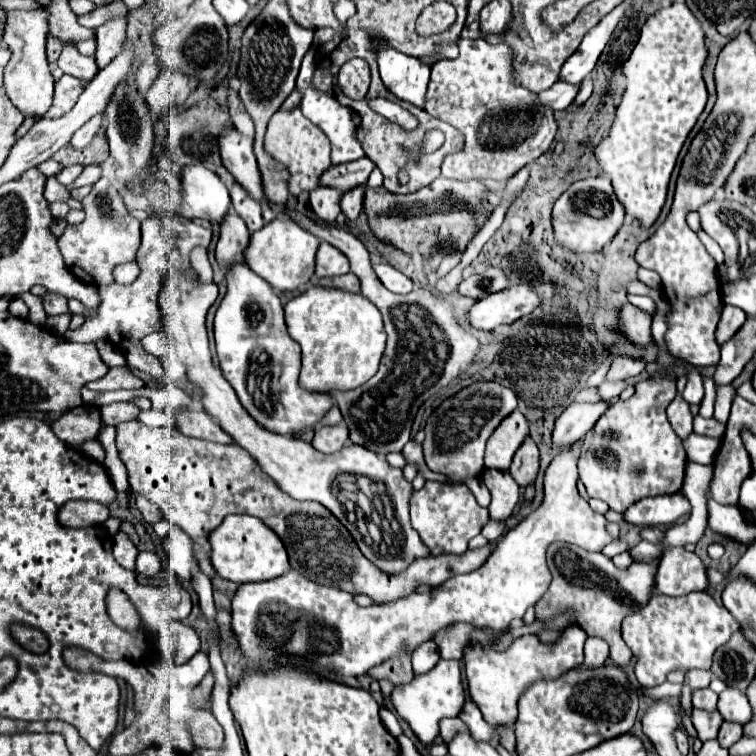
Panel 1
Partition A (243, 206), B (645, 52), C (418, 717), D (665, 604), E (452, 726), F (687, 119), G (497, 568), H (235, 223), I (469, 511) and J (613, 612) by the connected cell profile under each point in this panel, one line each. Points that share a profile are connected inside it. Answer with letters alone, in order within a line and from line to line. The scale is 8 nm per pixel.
A
B F
C
D
E
G
H
I
J

